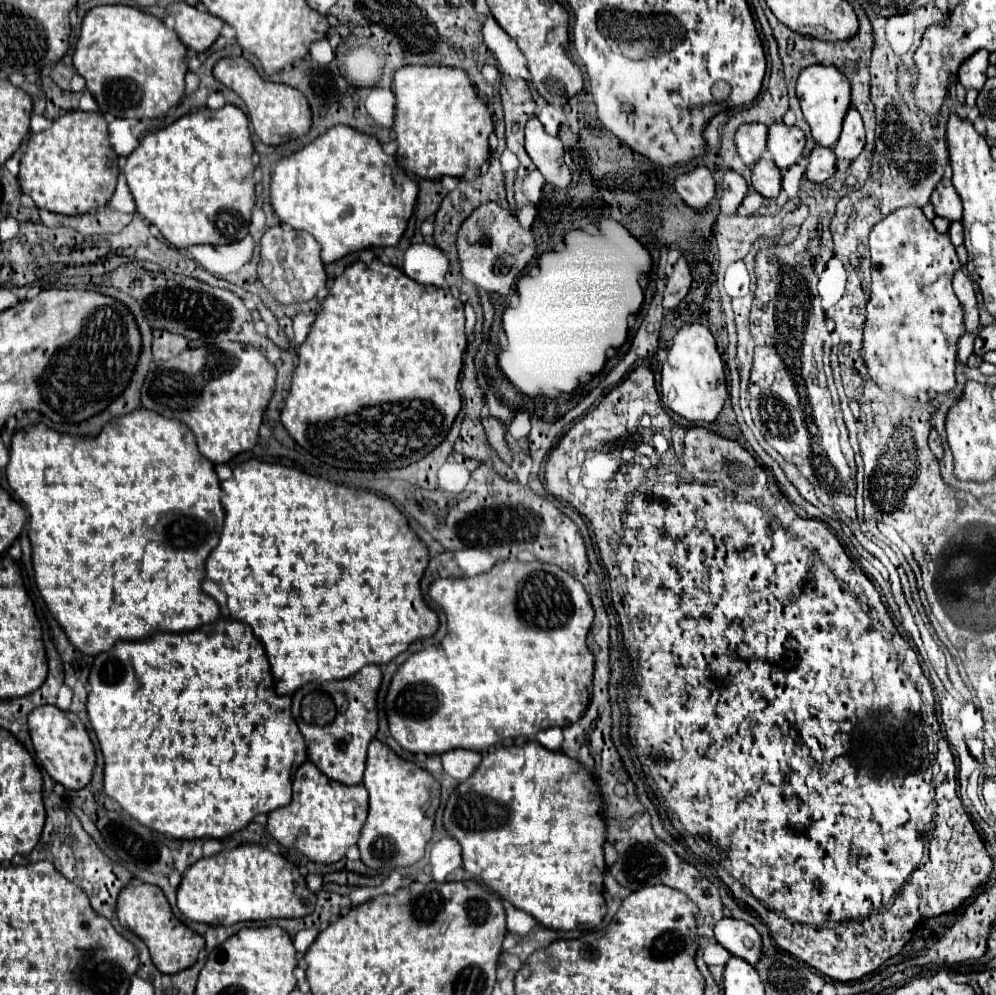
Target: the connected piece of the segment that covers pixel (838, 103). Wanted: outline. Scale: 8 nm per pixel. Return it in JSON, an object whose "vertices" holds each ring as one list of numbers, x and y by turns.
{"vertices":[[814,64,814,66,808,66,806,70,802,70,802,74,798,78,796,92,800,98,804,118,810,124,814,140,820,146,834,146,838,136,840,136,840,130,842,130,842,120,850,108,850,82,848,82,848,78,836,66]]}

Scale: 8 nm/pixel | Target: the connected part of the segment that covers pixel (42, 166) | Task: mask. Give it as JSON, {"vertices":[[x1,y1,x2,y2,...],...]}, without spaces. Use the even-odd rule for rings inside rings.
{"vertices":[[74,110,40,134,32,134,20,160,20,186,34,204,56,214,82,214,106,206,118,178,118,156,108,140,108,126,102,112]]}

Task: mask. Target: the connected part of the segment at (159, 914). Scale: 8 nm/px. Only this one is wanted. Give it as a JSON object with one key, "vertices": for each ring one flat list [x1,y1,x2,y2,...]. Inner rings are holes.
{"vertices":[[130,884,126,886,118,896,118,920,124,928,138,934,152,956,152,962,158,966,164,974,174,974,184,968,190,968,196,960,200,950,204,948,204,938,190,930,184,922,180,922,164,896,164,892,156,884]]}

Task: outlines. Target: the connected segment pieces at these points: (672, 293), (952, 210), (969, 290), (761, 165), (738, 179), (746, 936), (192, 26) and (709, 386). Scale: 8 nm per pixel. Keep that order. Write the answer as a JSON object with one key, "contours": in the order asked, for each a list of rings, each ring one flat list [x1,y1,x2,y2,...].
{"contours":[[[684,258,674,266,672,276,668,276,668,284,664,290,664,302,662,302,664,308,676,308,690,292,690,284,692,284,692,274]],[[942,178,932,194,932,204,936,210,936,216,948,218,948,220,960,220,962,218,962,200,958,198,950,178]],[[958,270,954,276,954,292,960,298,966,312,966,330,974,332,980,326,976,292,973,281,964,274,964,270]],[[762,158,752,168,752,186,764,196,764,198,776,198,782,190,782,174,778,166,768,158]],[[728,170,724,174,724,192,720,198,720,210,724,214,734,214,738,210,738,206,742,204,746,192,748,192,746,180,738,172]],[[722,918,714,928,716,940,734,956,756,966,762,956,762,938,752,924,736,918]],[[186,2,170,4,168,14,176,18,176,32,184,46,194,52,208,50,218,40,220,30,224,26,224,20,208,12,200,12,198,8]],[[686,324,674,336,668,360,662,366,662,402,692,424,712,424,724,408,728,390,724,364,706,326]]]}

